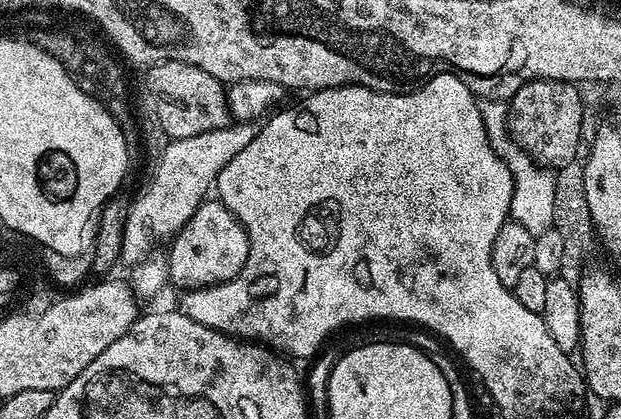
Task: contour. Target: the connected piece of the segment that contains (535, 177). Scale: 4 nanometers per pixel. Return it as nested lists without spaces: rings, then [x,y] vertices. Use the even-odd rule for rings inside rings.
[[[478,99],[479,114],[483,118],[483,126],[487,130],[487,138],[493,143],[495,154],[507,162],[507,170],[511,172],[513,179],[513,193],[511,194],[511,206],[509,214],[512,220],[519,222],[523,230],[527,230],[532,236],[547,234],[547,230],[553,227],[552,219],[555,211],[555,175],[550,169],[537,164],[529,155],[521,149],[509,134],[509,117],[504,103],[496,100]]]

